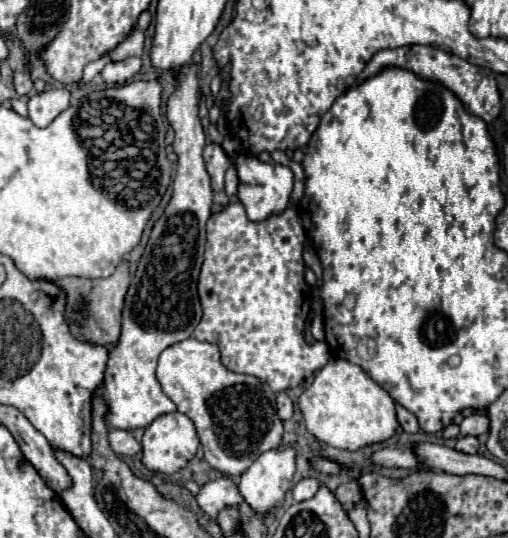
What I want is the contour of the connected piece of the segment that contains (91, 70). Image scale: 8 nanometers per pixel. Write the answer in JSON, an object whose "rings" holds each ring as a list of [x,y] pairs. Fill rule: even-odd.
{"rings":[[[103,55],[101,59],[97,59],[97,61],[93,61],[93,63],[89,63],[87,67],[85,67],[85,73],[83,73],[83,79],[81,79],[81,83],[89,83],[97,73],[101,73],[101,69],[109,63],[111,59],[109,59],[109,55]]]}

